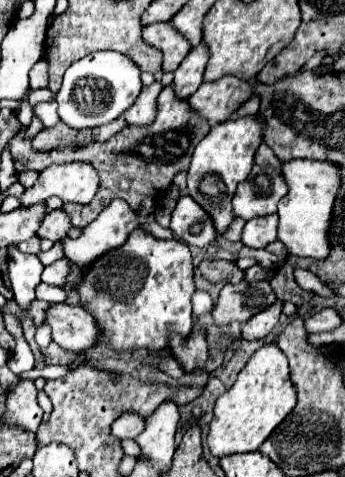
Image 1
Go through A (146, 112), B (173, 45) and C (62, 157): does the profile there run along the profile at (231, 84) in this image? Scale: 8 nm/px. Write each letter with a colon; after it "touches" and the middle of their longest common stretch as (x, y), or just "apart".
A: apart
B: apart
C: touches (198, 114)

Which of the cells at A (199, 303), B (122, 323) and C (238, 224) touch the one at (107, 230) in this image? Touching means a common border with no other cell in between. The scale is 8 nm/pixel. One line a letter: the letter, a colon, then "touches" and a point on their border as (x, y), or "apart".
A: apart
B: touches (110, 250)
C: apart

